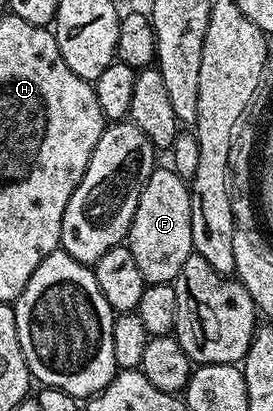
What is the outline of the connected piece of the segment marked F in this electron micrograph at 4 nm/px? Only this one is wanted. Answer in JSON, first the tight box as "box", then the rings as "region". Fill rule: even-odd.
{"box":[127,167,194,284],"region":[[[154,167],[139,194],[139,206],[135,210],[133,224],[129,227],[127,247],[135,254],[139,270],[149,284],[168,284],[176,281],[183,262],[194,255],[191,238],[191,202],[189,185],[172,167]]]}

